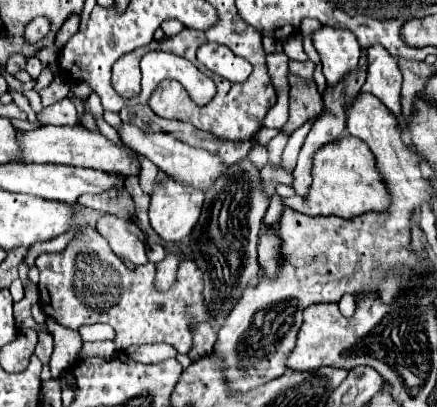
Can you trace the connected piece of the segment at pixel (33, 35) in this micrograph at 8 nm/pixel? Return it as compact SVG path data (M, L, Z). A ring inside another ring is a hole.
M36 17L28 27L26 27L26 39L30 43L36 43L40 39L46 37L46 33L50 31L50 23L44 17Z

